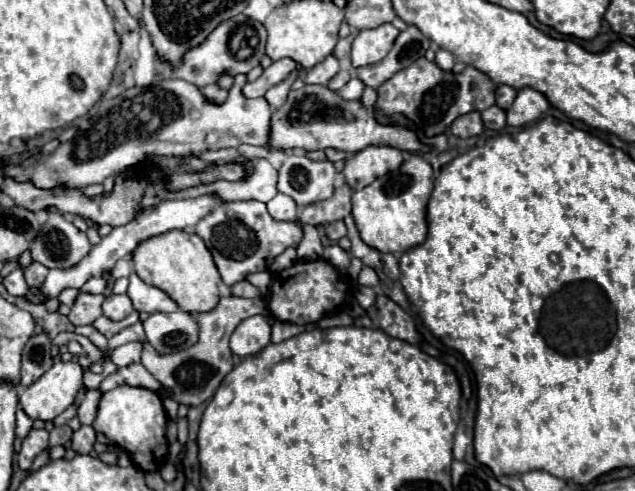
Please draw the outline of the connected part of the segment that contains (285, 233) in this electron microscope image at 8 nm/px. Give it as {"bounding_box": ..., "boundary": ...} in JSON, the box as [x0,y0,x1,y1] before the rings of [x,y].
{"bounding_box":[195,201,303,287],"boundary":[[[237,201],[219,203],[195,225],[195,235],[205,241],[223,283],[231,287],[243,281],[249,273],[267,271],[273,265],[275,257],[281,255],[287,247],[297,247],[303,239],[303,227],[295,221],[273,219],[265,203],[261,201]]]}

